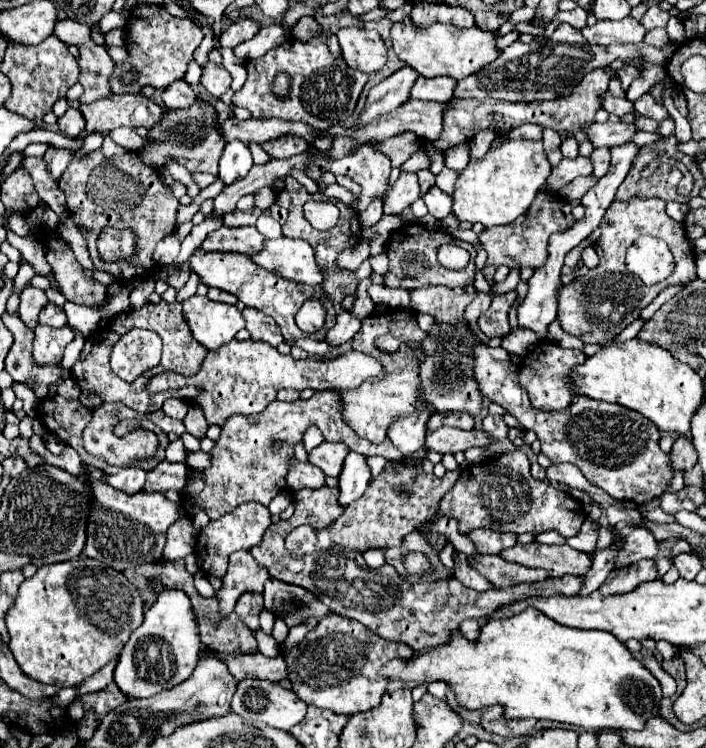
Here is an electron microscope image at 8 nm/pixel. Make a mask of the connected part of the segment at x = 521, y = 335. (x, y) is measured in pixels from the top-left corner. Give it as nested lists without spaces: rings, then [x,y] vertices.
[[[519,327],[519,329],[513,331],[509,337],[503,339],[501,347],[507,349],[509,353],[517,353],[517,355],[525,357],[527,351],[529,351],[529,347],[535,345],[537,341],[539,341],[539,339],[537,339],[537,335],[535,335],[533,331],[529,331],[529,329],[521,329],[521,327]]]

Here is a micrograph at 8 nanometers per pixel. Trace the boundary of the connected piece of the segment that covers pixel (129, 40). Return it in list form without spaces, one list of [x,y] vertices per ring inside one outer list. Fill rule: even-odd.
[[[135,5],[127,23],[125,47],[129,59],[119,63],[113,73],[113,93],[139,93],[141,87],[153,85],[155,89],[167,89],[171,83],[183,79],[189,63],[193,61],[193,51],[203,41],[201,27],[191,19],[173,17],[163,5]],[[125,73],[137,73],[137,79],[129,85],[121,81]]]

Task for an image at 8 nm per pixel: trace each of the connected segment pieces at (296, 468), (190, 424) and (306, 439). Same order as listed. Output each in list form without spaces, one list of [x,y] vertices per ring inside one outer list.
[[[297,459],[293,461],[293,469],[289,471],[287,477],[287,489],[297,493],[299,489],[307,487],[323,487],[325,485],[325,475],[319,467],[311,463],[299,463]]]
[[[189,405],[189,413],[187,413],[187,417],[183,419],[183,425],[187,427],[187,431],[191,433],[191,435],[195,435],[197,439],[203,439],[205,437],[205,433],[207,433],[207,427],[209,427],[209,423],[205,421],[205,417],[203,417],[203,409],[199,407],[199,405]]]
[[[309,427],[305,431],[305,435],[303,435],[303,445],[305,445],[307,453],[311,453],[321,441],[323,441],[323,435],[321,435],[321,431],[317,427]]]

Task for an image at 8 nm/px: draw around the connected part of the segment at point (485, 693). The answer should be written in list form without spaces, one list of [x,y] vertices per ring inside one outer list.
[[[527,607],[525,611],[507,619],[493,619],[483,623],[477,643],[469,643],[457,631],[449,643],[429,649],[409,661],[393,659],[381,673],[385,673],[389,679],[415,683],[447,681],[453,685],[457,701],[465,709],[481,709],[501,703],[505,705],[507,719],[549,719],[557,723],[579,725],[587,731],[599,731],[603,727],[643,729],[647,719],[659,715],[659,705],[663,699],[659,681],[641,661],[631,655],[631,651],[621,641],[617,641],[617,637],[606,631],[569,629],[557,625],[533,607]]]

